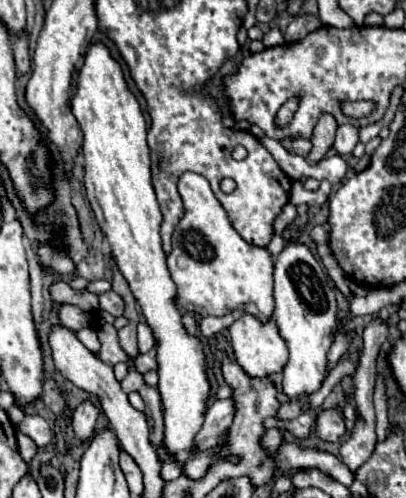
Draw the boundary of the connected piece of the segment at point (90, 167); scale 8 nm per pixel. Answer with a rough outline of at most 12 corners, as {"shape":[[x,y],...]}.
{"shape":[[91,42],[71,112],[95,218],[159,342],[165,446],[193,452],[209,382],[175,306],[147,122]]}

